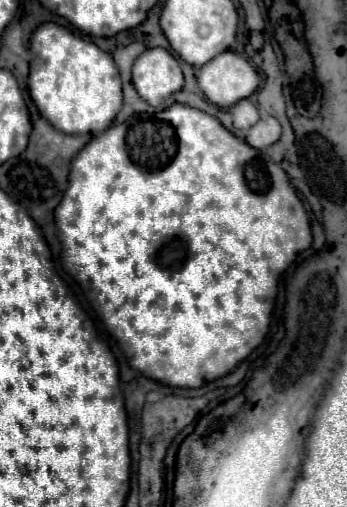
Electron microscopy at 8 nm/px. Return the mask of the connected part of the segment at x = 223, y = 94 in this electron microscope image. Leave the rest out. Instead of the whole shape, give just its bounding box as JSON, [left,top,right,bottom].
[196,50,260,108]

